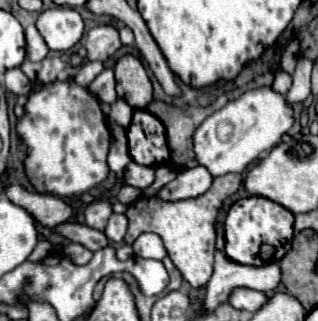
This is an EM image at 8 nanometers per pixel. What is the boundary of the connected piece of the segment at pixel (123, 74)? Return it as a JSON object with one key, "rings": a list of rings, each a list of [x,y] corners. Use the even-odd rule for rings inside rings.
{"rings":[[[123,55],[115,65],[117,95],[135,109],[145,109],[151,103],[151,81],[143,63],[133,55]]]}

